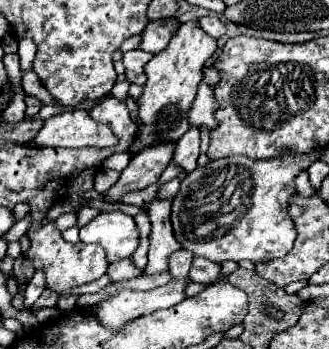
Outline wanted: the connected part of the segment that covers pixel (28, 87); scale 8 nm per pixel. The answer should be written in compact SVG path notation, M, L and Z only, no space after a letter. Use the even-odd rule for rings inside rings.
M25 69L25 71L21 71L21 73L23 73L21 83L23 83L23 89L25 89L27 95L35 95L39 101L43 101L43 105L59 105L59 103L49 95L49 91L41 85L41 81L39 81L39 77L35 75L33 69Z

